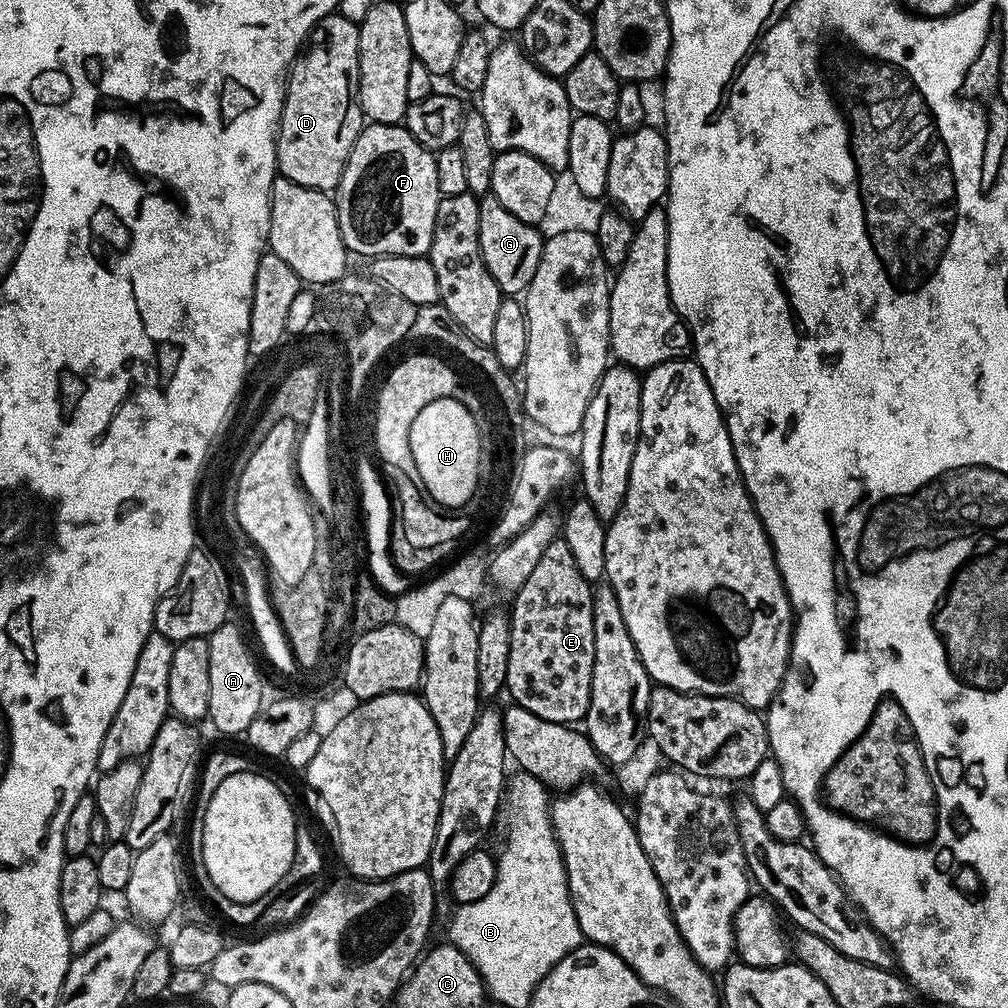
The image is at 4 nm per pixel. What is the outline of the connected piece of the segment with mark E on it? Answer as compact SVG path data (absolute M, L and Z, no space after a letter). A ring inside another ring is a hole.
M562 538L550 542L546 547L546 552L538 561L538 566L534 567L526 582L515 593L514 600L516 605L510 609L510 656L509 665L506 671L505 685L506 692L512 695L511 703L522 710L530 710L530 714L538 714L546 722L558 722L569 726L576 726L583 721L588 714L590 706L590 694L592 693L592 675L594 674L594 610L592 609L592 590L593 585L578 570L578 562L574 562L574 554L570 554L570 546Z

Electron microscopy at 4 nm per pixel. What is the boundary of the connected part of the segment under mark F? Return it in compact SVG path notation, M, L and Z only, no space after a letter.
M365 123L363 130L358 134L358 142L354 142L354 146L350 150L350 158L344 167L344 173L340 179L340 187L335 189L334 192L336 217L338 218L340 233L344 239L344 247L348 249L349 253L356 255L357 252L360 256L368 256L367 258L375 258L377 256L427 256L430 250L430 242L434 238L434 226L438 218L440 197L436 157L431 151L419 144L408 132L407 128L400 124Z

